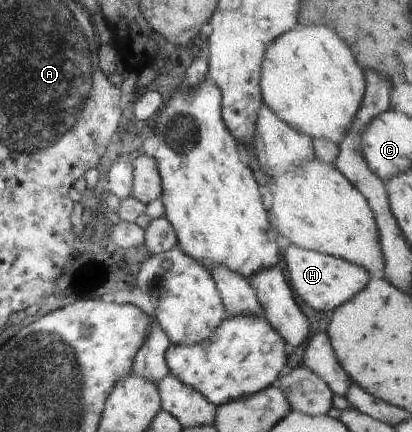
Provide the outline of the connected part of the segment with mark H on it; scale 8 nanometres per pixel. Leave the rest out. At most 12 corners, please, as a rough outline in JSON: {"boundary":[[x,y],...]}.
{"boundary":[[299,248],[282,250],[290,285],[333,311],[372,278],[364,267]]}

